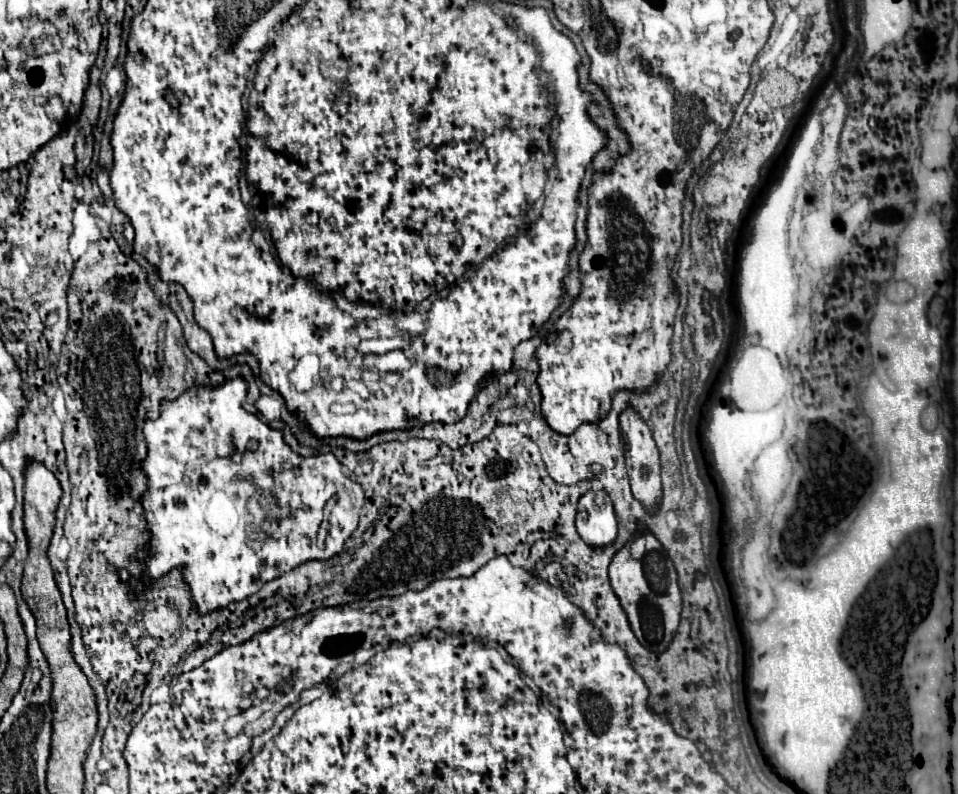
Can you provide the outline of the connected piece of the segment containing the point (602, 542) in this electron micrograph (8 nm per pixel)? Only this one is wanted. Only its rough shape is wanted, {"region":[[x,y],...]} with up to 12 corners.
{"region":[[604,490],[578,502],[576,530],[592,548],[618,536],[618,520]]}

